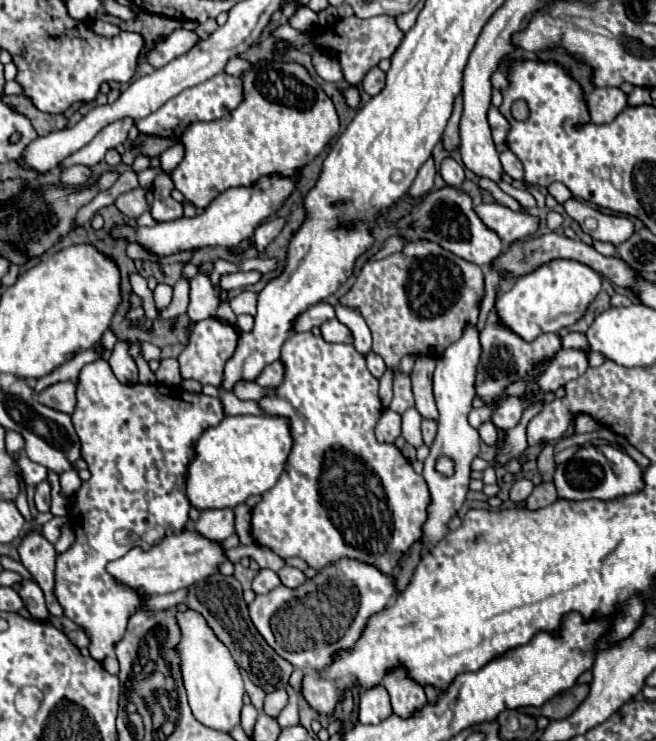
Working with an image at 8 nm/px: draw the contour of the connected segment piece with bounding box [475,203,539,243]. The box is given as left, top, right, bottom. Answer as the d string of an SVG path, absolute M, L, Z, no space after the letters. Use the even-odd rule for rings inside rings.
M481 203L475 207L477 217L485 223L485 227L493 229L503 243L511 243L525 235L535 233L537 219L529 213L515 213L499 203Z

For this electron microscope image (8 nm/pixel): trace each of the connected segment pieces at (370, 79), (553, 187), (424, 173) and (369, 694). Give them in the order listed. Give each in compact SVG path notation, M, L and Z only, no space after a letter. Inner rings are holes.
M373 67L373 69L365 75L365 79L363 79L363 89L373 97L373 95L377 95L383 87L385 87L385 73L383 73L379 67Z
M551 183L549 187L549 193L557 199L557 203L565 203L565 201L569 201L573 195L571 195L571 191L563 185L563 183Z
M429 159L417 173L413 185L411 185L411 197L413 199L421 199L425 197L425 193L433 191L433 179L435 179L435 165L433 165L433 159Z
M377 685L377 689L365 689L359 701L359 721L361 723L381 723L393 713L387 689Z

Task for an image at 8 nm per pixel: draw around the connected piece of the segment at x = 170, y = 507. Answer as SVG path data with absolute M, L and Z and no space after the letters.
M97 359L81 369L77 379L77 405L73 411L73 427L81 441L81 459L87 461L91 477L81 483L79 491L73 495L69 509L69 521L75 531L73 545L57 555L55 567L55 587L53 593L63 607L65 617L79 625L89 637L89 653L97 663L103 663L113 655L113 645L125 635L125 625L129 617L141 611L143 601L149 597L137 597L133 589L117 585L109 577L105 565L109 561L121 559L129 547L117 545L113 533L119 527L127 527L133 539L139 539L143 531L163 525L167 529L181 531L189 519L189 501L185 501L185 465L193 457L193 445L205 429L219 425L225 417L223 403L219 397L209 397L205 393L187 393L181 387L169 387L161 383L153 385L123 385L113 375L107 361Z

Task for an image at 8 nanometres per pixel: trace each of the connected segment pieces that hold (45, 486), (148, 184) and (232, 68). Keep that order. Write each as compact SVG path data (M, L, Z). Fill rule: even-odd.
M43 481L41 485L35 487L35 507L39 513L47 513L49 511L49 505L51 505L51 491L49 491L49 483Z
M149 166L147 169L138 173L140 187L149 189L147 193L147 201L149 201L149 203L151 204L153 203L154 200L154 194L152 192L153 181L156 175L161 173L163 172L160 166L158 166L157 168L152 168Z
M231 57L229 63L227 63L227 67L225 67L225 73L241 77L241 75L245 75L249 69L251 69L251 63L249 63L249 61L245 61L245 59L241 59L241 57Z

